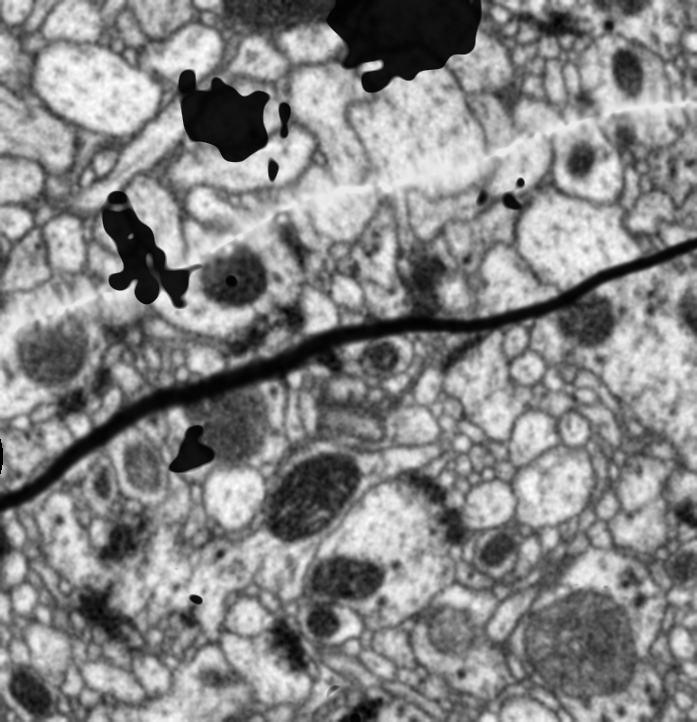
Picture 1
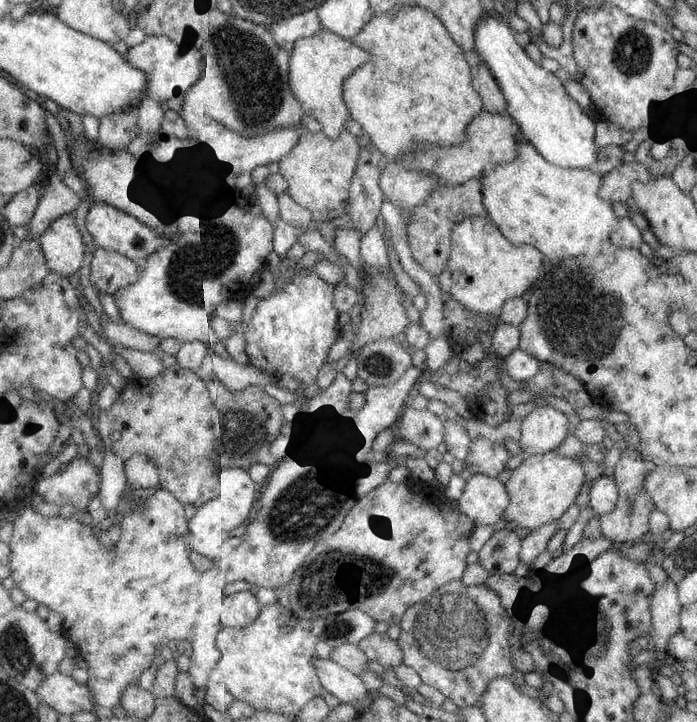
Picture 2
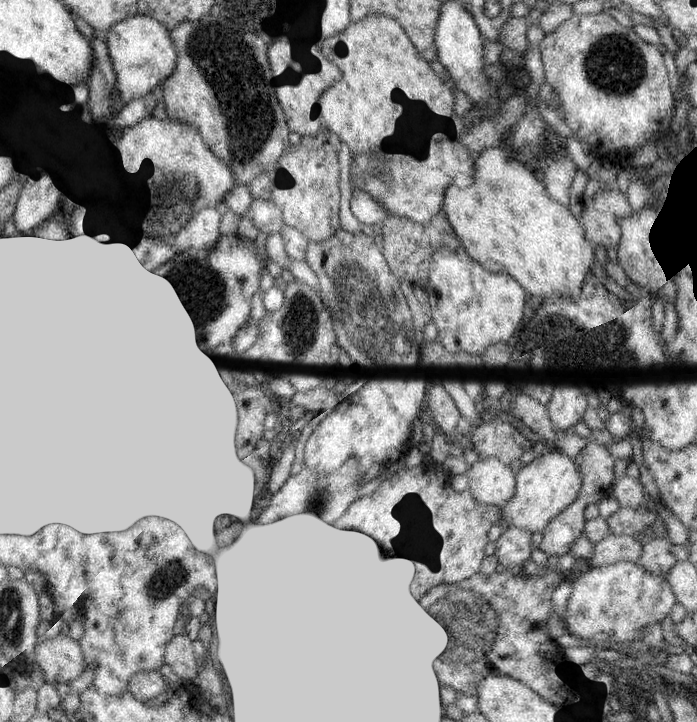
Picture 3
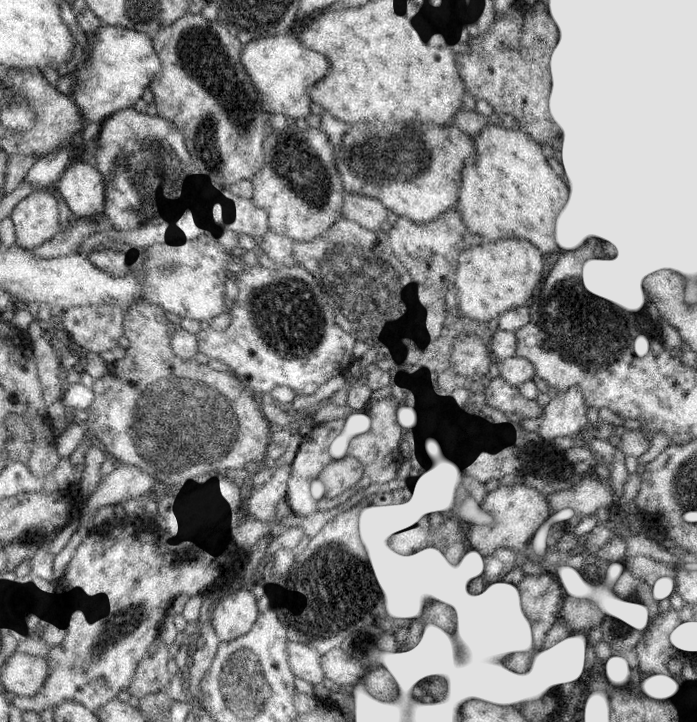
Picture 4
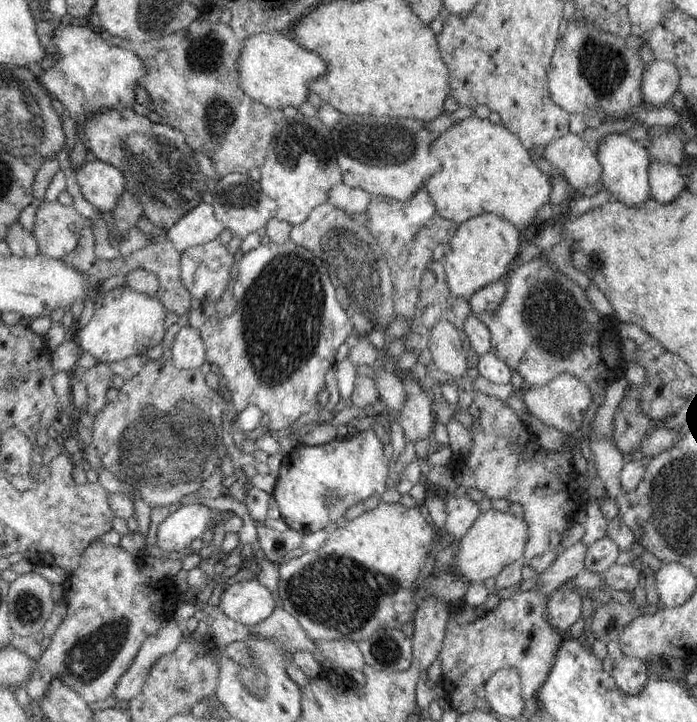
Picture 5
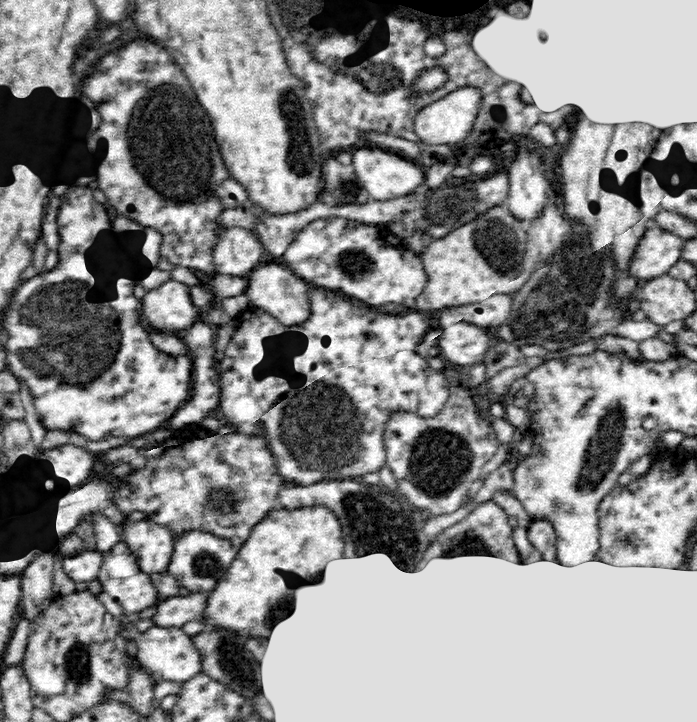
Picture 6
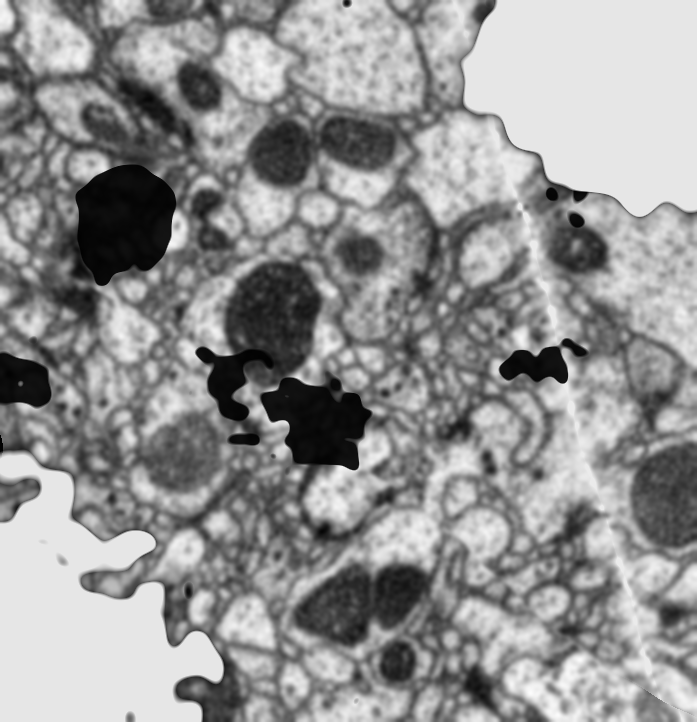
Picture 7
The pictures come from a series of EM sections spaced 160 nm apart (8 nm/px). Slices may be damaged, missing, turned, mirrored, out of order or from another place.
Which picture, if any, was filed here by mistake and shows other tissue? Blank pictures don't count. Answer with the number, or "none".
6

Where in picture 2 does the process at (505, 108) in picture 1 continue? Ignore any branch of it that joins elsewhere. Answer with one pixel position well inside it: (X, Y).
(484, 83)

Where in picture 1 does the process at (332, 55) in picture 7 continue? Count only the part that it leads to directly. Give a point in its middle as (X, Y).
(424, 143)

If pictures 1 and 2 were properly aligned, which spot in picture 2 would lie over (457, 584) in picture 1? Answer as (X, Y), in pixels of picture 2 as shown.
(455, 587)

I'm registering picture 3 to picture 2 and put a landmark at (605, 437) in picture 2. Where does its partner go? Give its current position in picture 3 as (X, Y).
(618, 429)

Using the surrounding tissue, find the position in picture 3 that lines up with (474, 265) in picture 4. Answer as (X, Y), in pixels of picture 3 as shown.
(448, 276)

